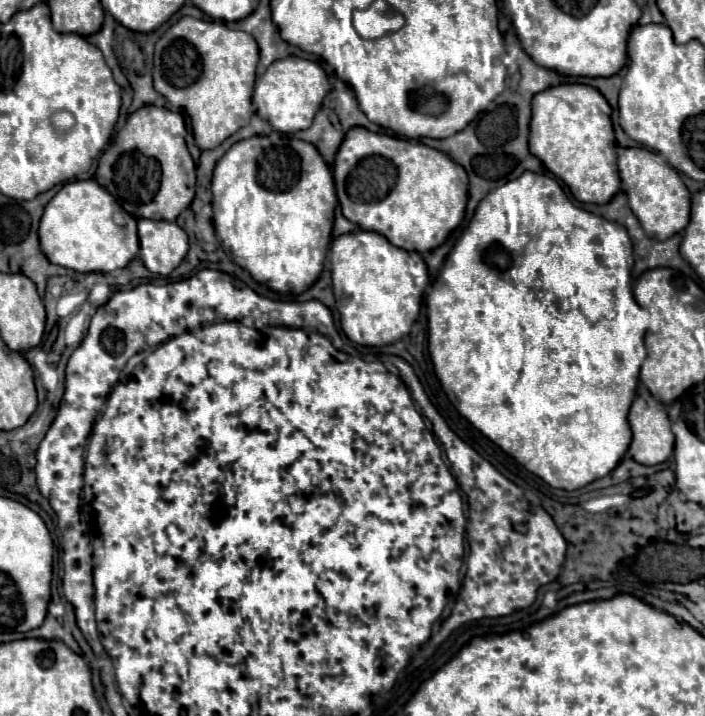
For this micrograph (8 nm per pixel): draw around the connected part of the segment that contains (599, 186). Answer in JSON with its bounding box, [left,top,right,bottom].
[529,83,621,205]

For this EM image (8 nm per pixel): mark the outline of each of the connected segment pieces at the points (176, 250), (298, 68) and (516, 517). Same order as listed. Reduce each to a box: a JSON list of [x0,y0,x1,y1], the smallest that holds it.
[[139,219,187,275],[253,57,331,133],[425,423,567,655]]

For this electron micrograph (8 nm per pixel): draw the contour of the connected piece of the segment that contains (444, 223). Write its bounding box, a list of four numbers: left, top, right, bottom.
[333,127,469,251]

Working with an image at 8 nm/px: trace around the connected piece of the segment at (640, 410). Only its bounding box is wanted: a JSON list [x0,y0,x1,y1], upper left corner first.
[627,391,675,465]

